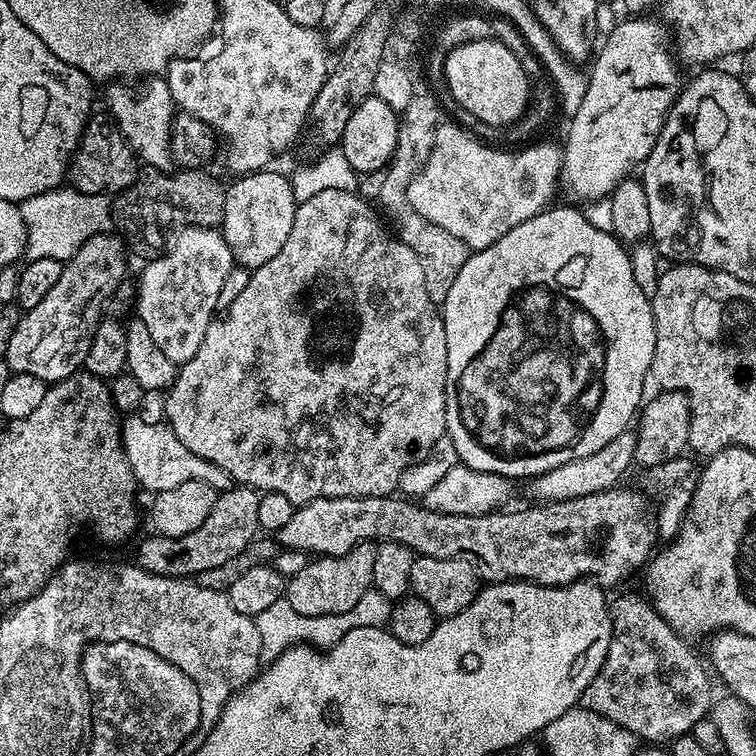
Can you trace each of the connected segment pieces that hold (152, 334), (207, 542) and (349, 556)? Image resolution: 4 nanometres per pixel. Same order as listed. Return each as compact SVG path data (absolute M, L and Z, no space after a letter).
M182 228L175 236L176 241L173 244L171 241L163 254L149 259L152 261L145 266L140 278L138 277L134 312L146 326L148 337L156 348L179 366L198 354L198 346L202 346L202 338L206 338L206 330L217 315L218 294L222 294L222 282L226 282L226 274L230 274L234 261L230 246L217 229Z
M247 486L225 488L217 495L214 510L210 510L210 518L194 530L194 534L186 534L178 542L178 548L184 555L184 560L172 557L174 542L165 536L149 534L136 548L135 563L143 572L155 576L170 576L173 578L196 578L199 572L212 572L231 560L236 560L252 544L252 539L260 532L258 522L258 502L261 493Z
M372 542L355 544L346 554L341 556L320 556L309 559L298 574L287 577L286 599L298 614L303 616L329 616L342 614L354 606L358 606L358 598L372 588L374 574L374 558L377 545Z

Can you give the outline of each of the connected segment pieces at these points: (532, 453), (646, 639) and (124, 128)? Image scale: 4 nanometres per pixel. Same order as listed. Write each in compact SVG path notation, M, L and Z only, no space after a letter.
M549 207L526 222L514 226L514 230L502 234L502 238L498 238L498 242L494 242L489 248L473 251L466 266L458 270L458 278L454 278L454 286L450 286L450 294L446 294L444 299L442 315L448 359L446 436L452 441L452 449L456 451L459 463L467 468L493 472L509 478L541 476L543 472L554 470L566 462L602 450L606 442L618 438L618 434L622 434L633 423L645 399L644 379L647 381L652 371L656 327L652 317L652 301L642 294L634 280L629 249L599 223L591 224L578 209L556 207Z
M620 596L616 601L611 601L612 637L608 653L598 674L581 694L579 707L630 730L641 741L671 742L677 736L689 735L692 727L705 720L711 713L714 703L713 677L706 664L704 669L703 662L684 645L687 643L680 633L675 632L661 618L659 612L645 597L644 600L640 596Z
M152 74L139 82L112 82L108 88L108 108L112 111L111 119L114 121L120 133L124 135L124 140L132 148L133 153L141 161L144 160L152 170L168 170L173 167L172 158L172 121L177 115L178 109L175 100L170 94L170 86L167 79L160 74Z

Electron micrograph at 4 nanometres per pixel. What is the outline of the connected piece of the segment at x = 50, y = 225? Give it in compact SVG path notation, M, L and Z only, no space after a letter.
M61 186L51 192L43 192L19 205L28 231L28 241L24 247L24 256L28 260L54 258L67 262L90 237L109 231L112 224L109 197L69 188Z

